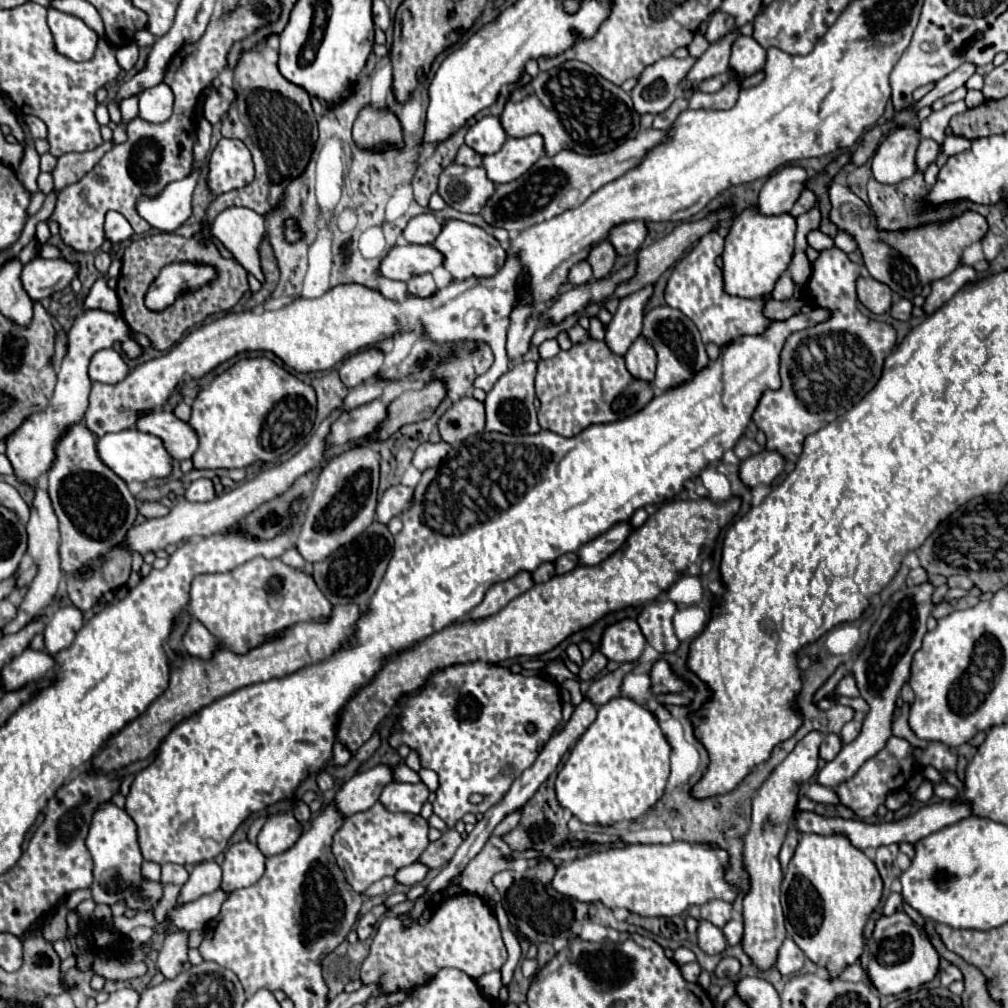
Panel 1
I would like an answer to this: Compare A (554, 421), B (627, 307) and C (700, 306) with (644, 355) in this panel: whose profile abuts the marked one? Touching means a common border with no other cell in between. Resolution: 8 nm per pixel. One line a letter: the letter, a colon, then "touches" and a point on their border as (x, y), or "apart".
A: touches (632, 375)
B: touches (631, 345)
C: apart

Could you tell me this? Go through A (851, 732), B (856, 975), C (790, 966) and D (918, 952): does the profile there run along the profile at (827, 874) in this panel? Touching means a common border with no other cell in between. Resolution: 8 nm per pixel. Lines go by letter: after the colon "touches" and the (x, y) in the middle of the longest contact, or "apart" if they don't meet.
A: apart
B: touches (847, 967)
C: touches (798, 947)
D: touches (863, 951)

